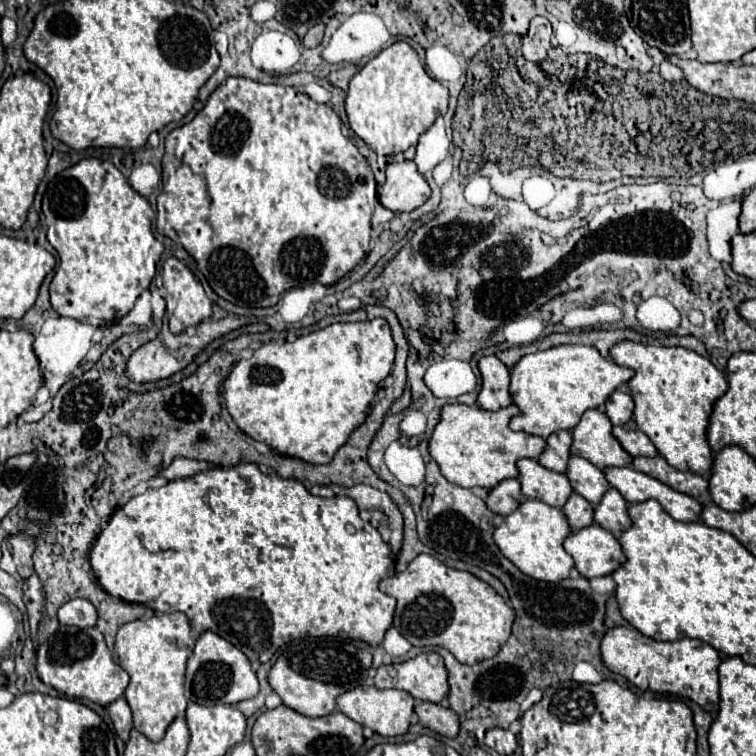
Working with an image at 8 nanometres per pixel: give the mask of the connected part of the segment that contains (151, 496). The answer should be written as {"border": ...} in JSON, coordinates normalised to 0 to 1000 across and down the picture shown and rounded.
{"border":[[[317,610],[310,618],[283,618],[254,631],[225,636],[220,644],[193,647],[188,655],[175,657],[164,671],[153,673],[146,689],[140,689],[119,724],[119,755],[127,761],[132,776],[148,790],[156,790],[169,798],[185,798],[204,808],[246,811],[254,832],[259,837],[283,835],[315,858],[336,877],[352,877],[360,872],[362,861],[381,851],[384,845],[394,843],[452,843],[452,845],[476,845],[487,853],[503,853],[511,832],[519,827],[519,813],[524,806],[521,790],[505,784],[500,771],[516,761],[521,761],[521,739],[516,721],[505,716],[503,702],[489,692],[479,689],[474,681],[474,671],[463,657],[421,657],[413,655],[397,636],[392,634],[373,634],[368,628],[344,626],[339,612]]]}

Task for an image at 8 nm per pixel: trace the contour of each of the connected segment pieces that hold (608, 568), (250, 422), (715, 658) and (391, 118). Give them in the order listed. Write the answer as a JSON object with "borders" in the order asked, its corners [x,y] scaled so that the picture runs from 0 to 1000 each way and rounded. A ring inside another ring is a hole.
{"borders":[[[[788,692],[754,705],[746,716],[746,726],[759,739],[759,750],[775,766],[807,761],[825,745],[817,713]]],[[[508,422],[476,427],[442,427],[431,435],[394,446],[386,454],[347,454],[331,475],[317,475],[296,501],[294,528],[312,565],[339,583],[410,612],[437,612],[450,589],[484,554],[497,512],[516,496],[524,456]]],[[[807,829],[796,840],[794,864],[796,877],[810,890],[828,896],[844,911],[910,922],[942,948],[950,946],[950,880],[955,869],[937,851],[910,843],[894,845],[889,851],[876,851],[844,837],[839,829]]],[[[524,54],[505,65],[495,78],[489,78],[463,107],[463,120],[458,128],[458,149],[466,173],[497,202],[497,205],[524,205],[534,202],[540,194],[553,189],[553,181],[569,171],[569,165],[582,152],[582,139],[593,134],[593,118],[577,104],[566,102],[553,70],[537,57]]]]}

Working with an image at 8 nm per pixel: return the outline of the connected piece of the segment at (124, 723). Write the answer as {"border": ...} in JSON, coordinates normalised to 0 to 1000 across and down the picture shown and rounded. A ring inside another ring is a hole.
{"border":[[[159,922],[151,930],[146,930],[143,933],[143,946],[146,946],[148,956],[151,956],[151,964],[153,964],[156,975],[161,980],[169,980],[169,970],[175,964],[175,940],[172,940],[167,925]]]}

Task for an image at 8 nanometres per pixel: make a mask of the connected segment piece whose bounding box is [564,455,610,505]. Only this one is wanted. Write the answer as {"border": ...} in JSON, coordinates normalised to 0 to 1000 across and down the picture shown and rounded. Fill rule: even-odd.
{"border":[[[757,602],[751,607],[751,618],[749,618],[746,628],[751,631],[757,647],[786,668],[807,647],[799,626],[791,618],[786,618],[780,610],[775,610],[770,604],[762,604],[762,602]]]}

